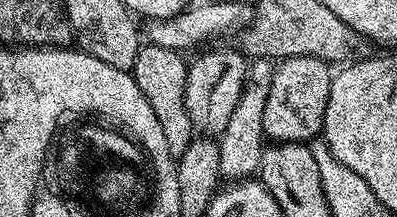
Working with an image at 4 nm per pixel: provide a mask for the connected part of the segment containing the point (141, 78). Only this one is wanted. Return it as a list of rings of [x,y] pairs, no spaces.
[[[146,42],[139,49],[139,57],[135,57],[131,72],[135,85],[143,89],[143,97],[147,97],[151,109],[155,109],[155,117],[159,117],[159,126],[163,129],[163,137],[167,141],[167,149],[175,157],[180,157],[189,142],[195,138],[195,128],[187,113],[185,100],[188,72],[187,59],[182,52],[163,49],[163,45],[150,42]]]

